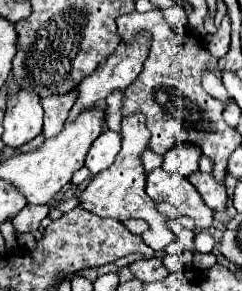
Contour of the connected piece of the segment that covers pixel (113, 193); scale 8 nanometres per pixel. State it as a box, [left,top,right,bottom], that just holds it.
[78,116,174,252]

